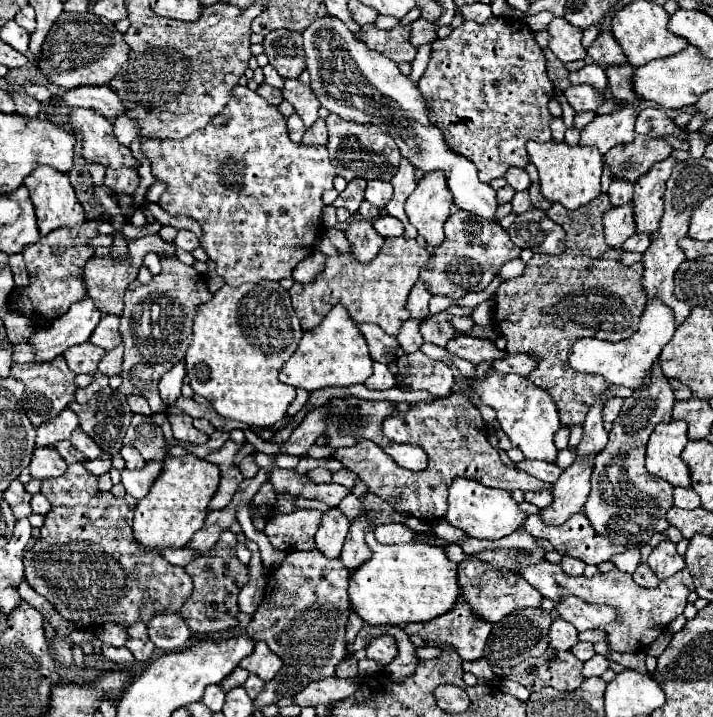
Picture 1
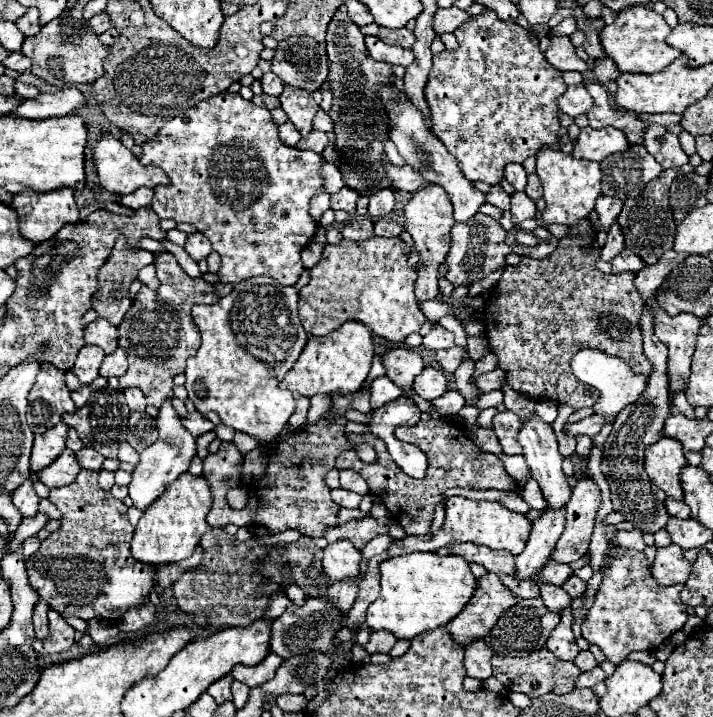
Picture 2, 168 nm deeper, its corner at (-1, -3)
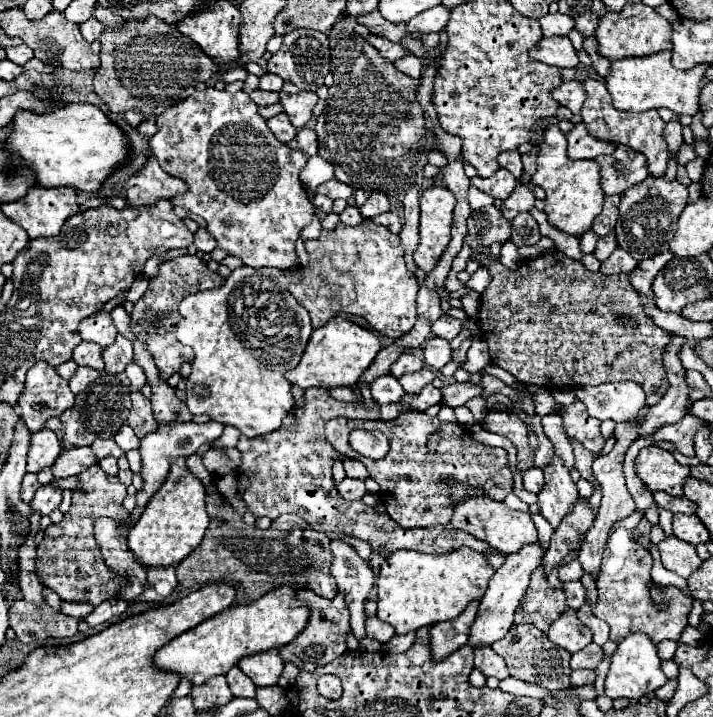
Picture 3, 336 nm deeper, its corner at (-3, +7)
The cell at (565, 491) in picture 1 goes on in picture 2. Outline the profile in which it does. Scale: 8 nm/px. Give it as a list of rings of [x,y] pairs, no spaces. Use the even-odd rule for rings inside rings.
[[[564,506],[550,508],[532,522],[532,532],[522,554],[516,556],[516,578],[526,580],[540,570],[540,566],[550,558],[560,534],[564,532]]]

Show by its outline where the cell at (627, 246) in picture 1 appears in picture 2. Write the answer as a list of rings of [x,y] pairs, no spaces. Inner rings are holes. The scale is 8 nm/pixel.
[[[624,248],[614,260],[612,260],[612,272],[618,274],[618,272],[640,272],[644,268],[644,260],[632,250],[632,248]]]

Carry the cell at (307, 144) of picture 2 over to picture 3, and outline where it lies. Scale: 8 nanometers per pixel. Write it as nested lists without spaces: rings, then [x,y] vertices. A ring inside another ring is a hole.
[[[302,128],[302,130],[296,134],[296,138],[292,138],[292,140],[288,142],[288,148],[298,150],[298,152],[302,152],[302,154],[306,154],[306,156],[314,156],[316,150],[318,150],[318,138],[316,138],[314,130]]]

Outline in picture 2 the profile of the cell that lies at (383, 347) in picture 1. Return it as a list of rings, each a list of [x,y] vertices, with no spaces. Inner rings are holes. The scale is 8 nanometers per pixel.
[[[392,348],[384,354],[380,354],[380,358],[386,368],[386,376],[402,390],[410,390],[414,378],[424,368],[422,356],[416,354],[414,350],[408,350],[408,348]]]

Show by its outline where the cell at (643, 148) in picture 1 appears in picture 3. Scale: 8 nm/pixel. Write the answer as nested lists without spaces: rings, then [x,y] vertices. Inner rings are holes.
[[[628,146],[616,148],[610,156],[598,156],[596,162],[600,166],[600,186],[606,196],[622,194],[648,178],[646,158],[634,154]]]

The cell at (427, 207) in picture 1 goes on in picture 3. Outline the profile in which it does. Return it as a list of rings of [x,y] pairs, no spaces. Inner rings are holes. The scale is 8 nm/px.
[[[432,186],[420,196],[420,244],[414,252],[414,260],[424,272],[434,268],[434,262],[438,262],[450,242],[454,206],[456,198],[448,188]]]

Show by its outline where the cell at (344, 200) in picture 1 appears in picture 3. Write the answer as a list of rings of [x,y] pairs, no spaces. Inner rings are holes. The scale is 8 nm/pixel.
[[[328,180],[326,184],[318,186],[316,192],[326,194],[326,196],[332,198],[332,200],[336,200],[336,198],[344,198],[344,200],[348,200],[348,198],[352,196],[352,188],[346,186],[346,184],[342,184],[342,182],[338,182],[338,180]]]

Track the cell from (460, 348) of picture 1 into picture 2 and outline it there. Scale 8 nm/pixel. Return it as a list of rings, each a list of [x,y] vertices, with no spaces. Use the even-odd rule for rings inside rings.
[[[452,346],[452,348],[436,352],[436,360],[440,362],[440,366],[446,372],[454,372],[466,358],[468,358],[468,350],[460,348],[460,346]]]

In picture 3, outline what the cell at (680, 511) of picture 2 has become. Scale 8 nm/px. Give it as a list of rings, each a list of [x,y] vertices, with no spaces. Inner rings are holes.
[[[654,492],[654,500],[658,506],[670,510],[672,514],[694,514],[696,512],[696,504],[690,502],[688,498],[674,498],[662,492]]]

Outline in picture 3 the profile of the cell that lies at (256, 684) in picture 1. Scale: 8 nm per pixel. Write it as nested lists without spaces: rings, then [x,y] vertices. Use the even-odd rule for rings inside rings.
[[[232,668],[228,674],[226,674],[226,680],[228,680],[228,686],[232,690],[232,694],[236,698],[254,698],[256,694],[256,686],[254,682],[240,670],[240,668]]]

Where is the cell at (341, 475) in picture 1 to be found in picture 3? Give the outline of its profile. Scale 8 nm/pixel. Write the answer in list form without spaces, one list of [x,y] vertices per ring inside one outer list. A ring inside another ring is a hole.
[[[342,458],[342,464],[344,464],[344,470],[346,470],[346,476],[358,478],[358,480],[368,478],[368,470],[366,470],[366,466],[362,462],[352,460],[352,458]]]

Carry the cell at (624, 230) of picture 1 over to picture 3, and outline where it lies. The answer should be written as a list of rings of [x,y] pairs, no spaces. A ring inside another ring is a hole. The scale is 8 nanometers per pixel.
[[[610,232],[610,234],[606,234],[606,236],[602,236],[602,238],[598,240],[596,250],[594,250],[594,256],[596,256],[600,262],[604,262],[614,250],[616,250],[616,236],[614,236],[614,232]]]

